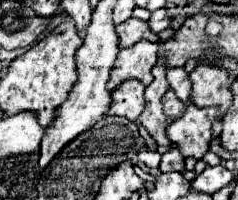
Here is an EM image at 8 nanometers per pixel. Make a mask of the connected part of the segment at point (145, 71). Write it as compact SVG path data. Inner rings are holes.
M148 40L138 42L136 46L130 48L122 48L110 72L108 90L110 92L116 90L126 80L140 80L144 86L148 86L152 82L152 68L156 66L158 60L156 52L158 52L158 44Z

